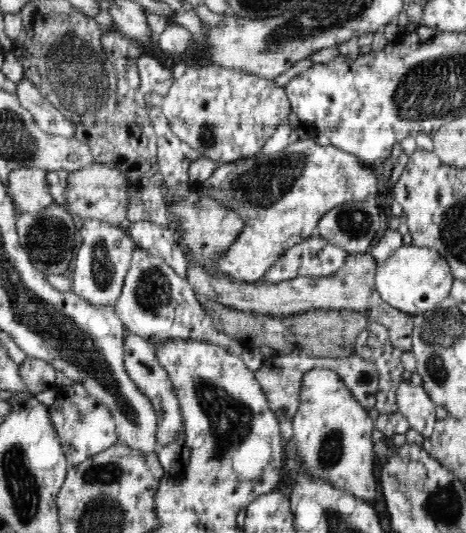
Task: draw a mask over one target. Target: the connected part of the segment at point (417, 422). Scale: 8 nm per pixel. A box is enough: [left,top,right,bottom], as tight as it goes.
[395,380,435,438]

